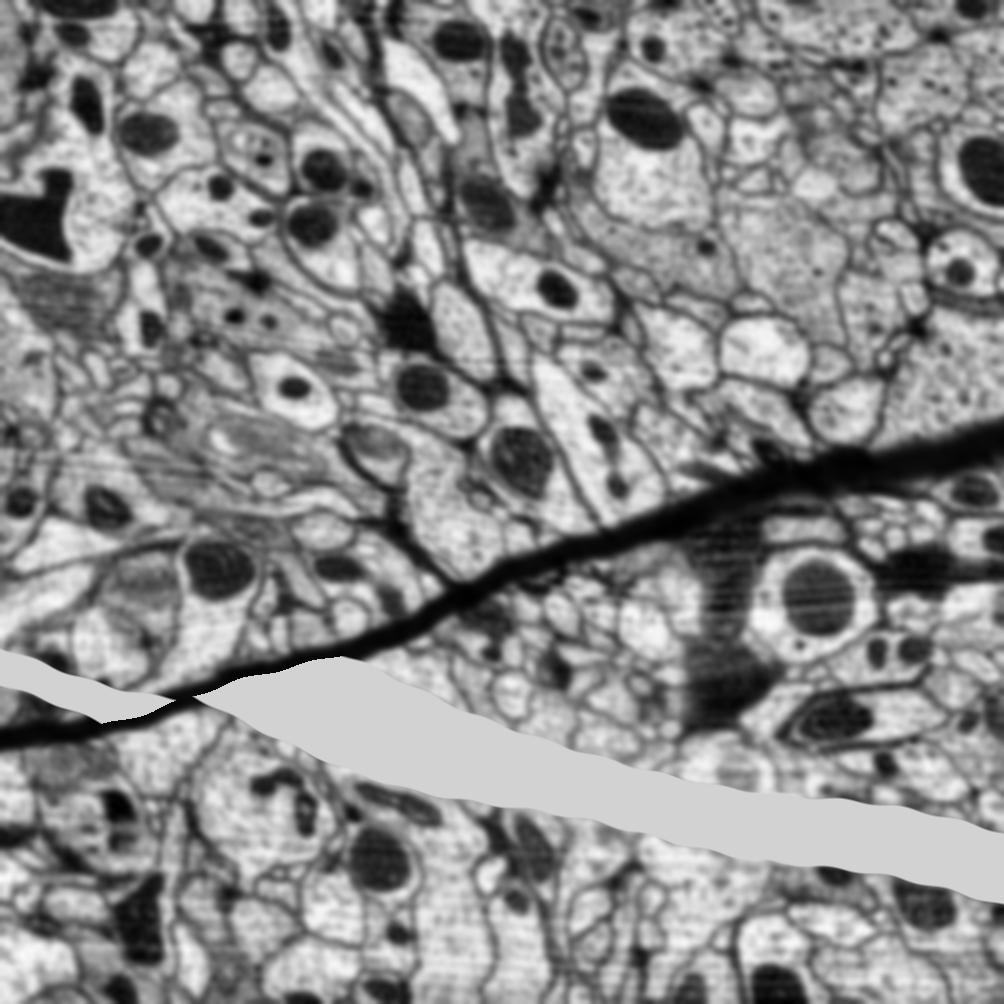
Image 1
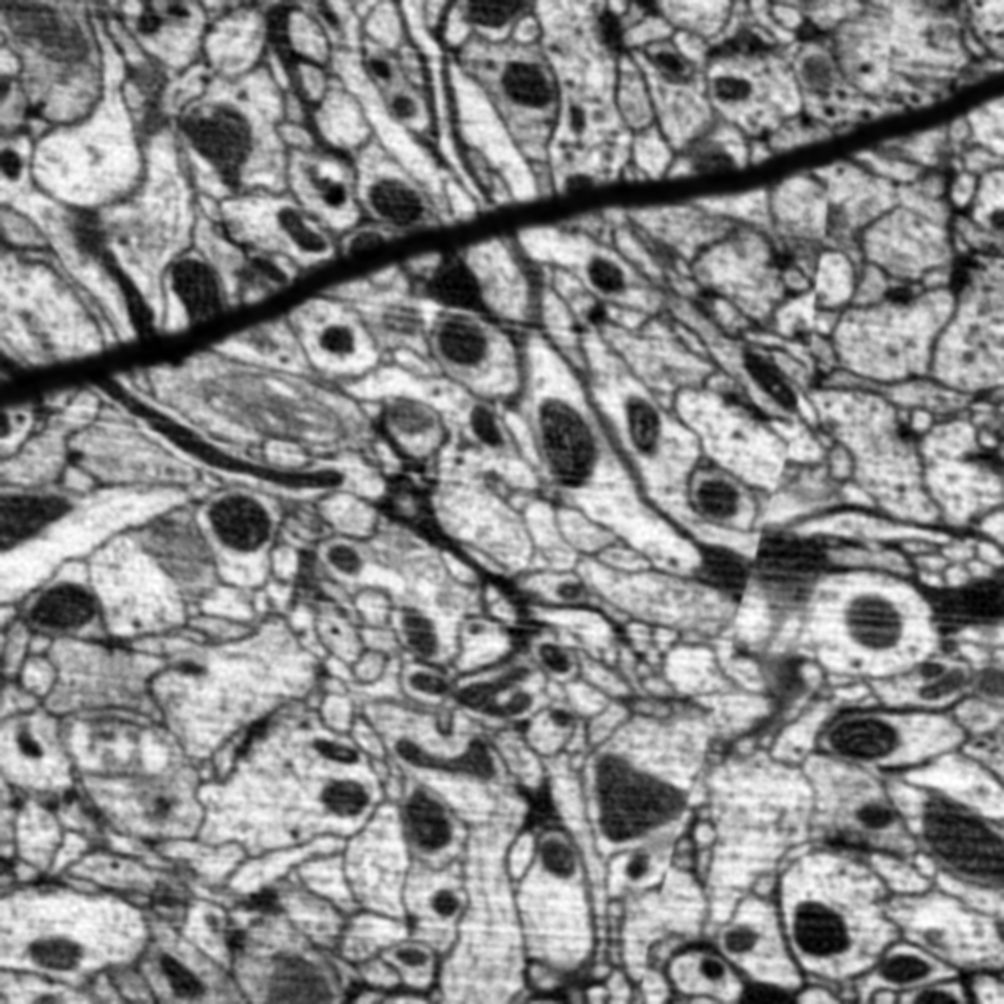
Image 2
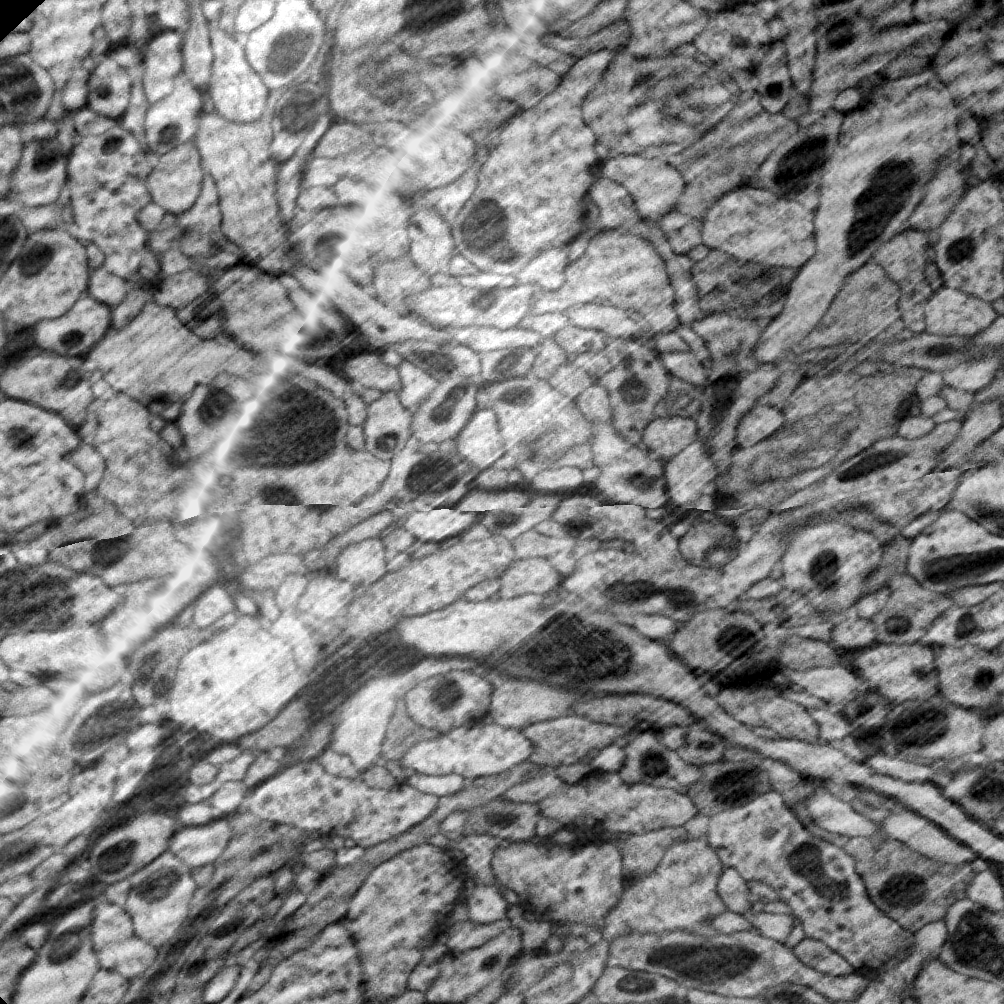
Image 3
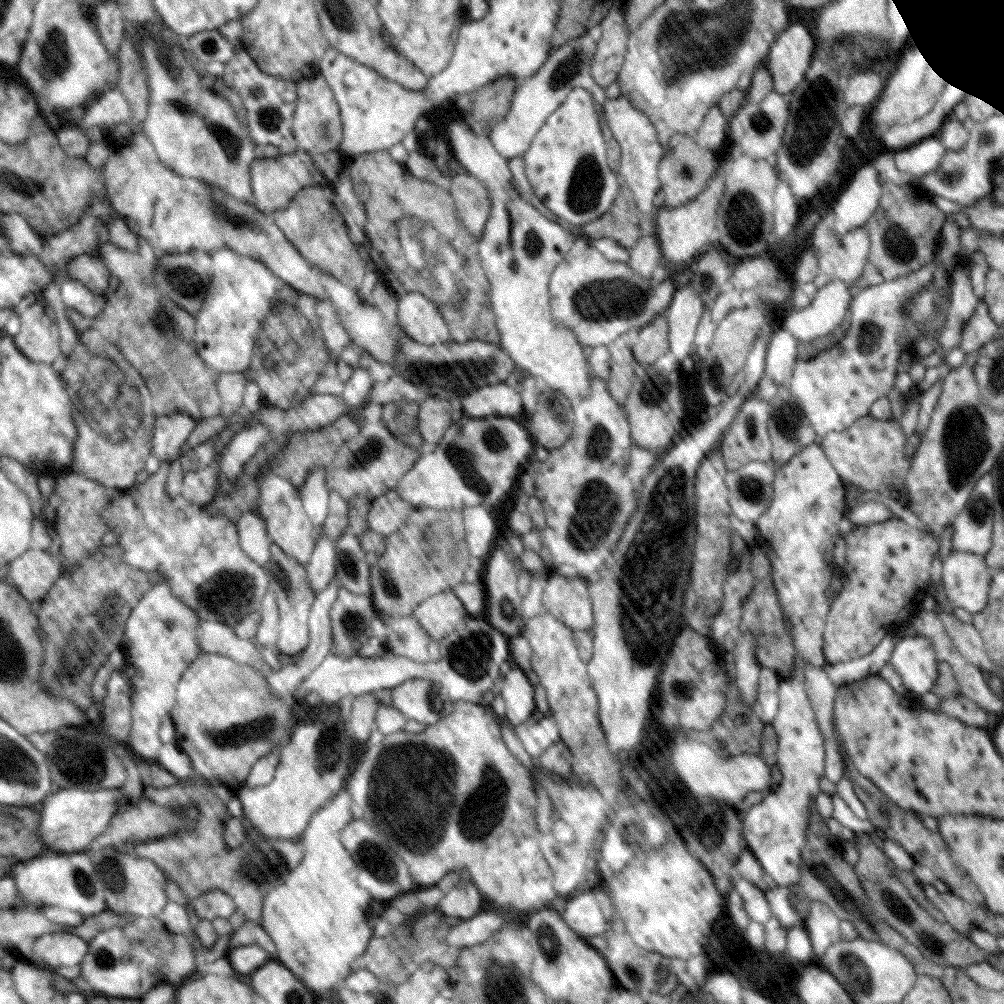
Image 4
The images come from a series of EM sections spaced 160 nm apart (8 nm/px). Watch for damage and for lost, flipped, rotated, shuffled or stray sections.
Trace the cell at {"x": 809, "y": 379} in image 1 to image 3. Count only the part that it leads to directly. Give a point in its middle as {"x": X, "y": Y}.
{"x": 464, "y": 934}

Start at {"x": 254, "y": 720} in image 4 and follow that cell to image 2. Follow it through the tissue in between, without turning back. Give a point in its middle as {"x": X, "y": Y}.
{"x": 435, "y": 901}

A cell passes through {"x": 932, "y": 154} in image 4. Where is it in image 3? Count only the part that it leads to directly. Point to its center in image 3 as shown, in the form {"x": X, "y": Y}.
{"x": 985, "y": 889}

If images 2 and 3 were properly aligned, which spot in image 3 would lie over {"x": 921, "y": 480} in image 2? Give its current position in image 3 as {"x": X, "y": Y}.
{"x": 293, "y": 817}

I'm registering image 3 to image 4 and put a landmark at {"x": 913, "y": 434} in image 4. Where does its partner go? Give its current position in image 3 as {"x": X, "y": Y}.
{"x": 709, "y": 912}

